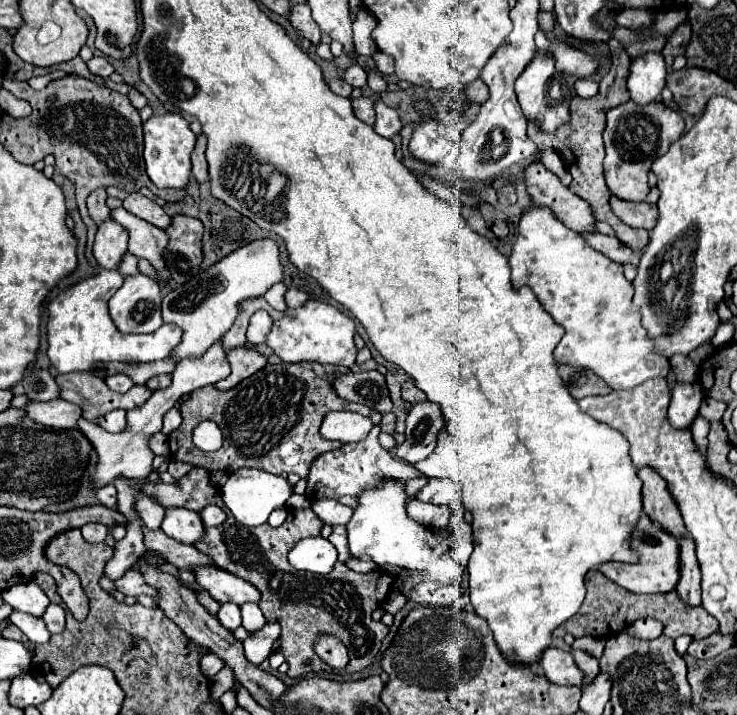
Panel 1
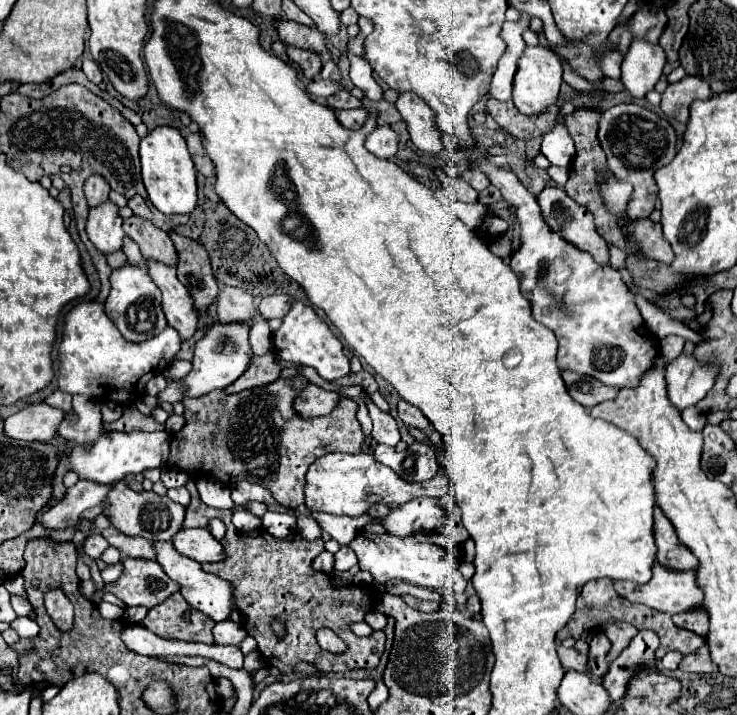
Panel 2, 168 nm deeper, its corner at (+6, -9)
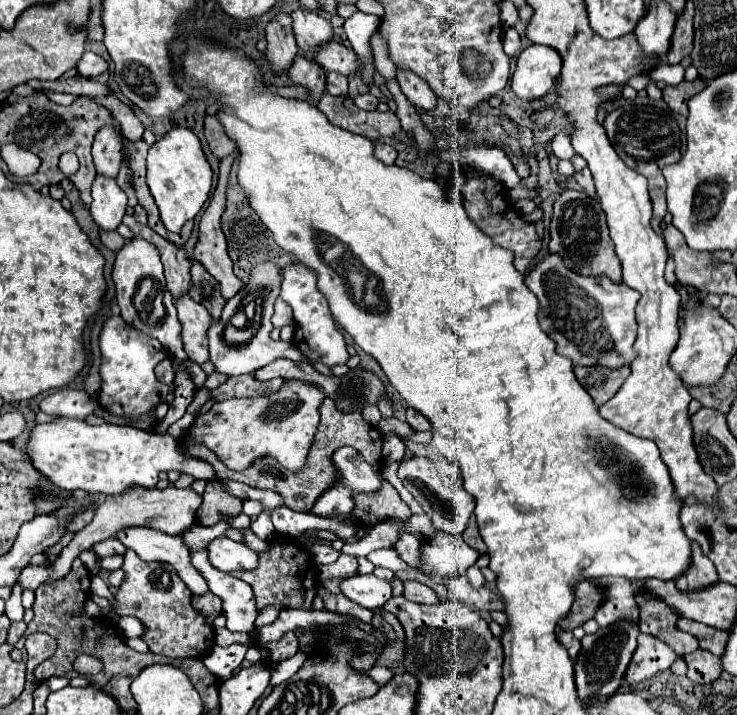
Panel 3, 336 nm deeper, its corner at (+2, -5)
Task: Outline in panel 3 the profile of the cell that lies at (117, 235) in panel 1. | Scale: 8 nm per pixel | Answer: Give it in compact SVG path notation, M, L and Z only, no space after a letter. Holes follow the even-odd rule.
M95 178L91 216L99 230L113 232L121 224L127 208L127 196L111 178Z

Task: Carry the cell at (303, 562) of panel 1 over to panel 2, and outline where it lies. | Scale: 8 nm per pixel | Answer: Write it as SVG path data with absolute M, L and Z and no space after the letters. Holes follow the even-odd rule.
M321 552L321 554L313 560L313 570L331 574L331 572L333 572L333 554L329 554L329 552Z

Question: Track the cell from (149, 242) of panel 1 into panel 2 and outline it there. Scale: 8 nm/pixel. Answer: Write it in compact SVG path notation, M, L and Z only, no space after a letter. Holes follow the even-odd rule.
M147 262L153 282L163 292L163 312L171 328L179 332L181 342L191 340L199 328L199 316L193 306L189 290L177 280L173 266L163 266L159 262Z

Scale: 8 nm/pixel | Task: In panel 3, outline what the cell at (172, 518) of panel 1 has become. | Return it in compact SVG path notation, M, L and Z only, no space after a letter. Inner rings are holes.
M219 536L207 544L207 558L223 572L253 570L257 566L257 552L249 550L241 542L233 542L227 536Z

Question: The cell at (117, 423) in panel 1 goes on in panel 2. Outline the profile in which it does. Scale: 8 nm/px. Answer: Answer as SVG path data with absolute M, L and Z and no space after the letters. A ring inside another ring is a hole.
M75 396L73 406L75 406L79 420L77 422L63 420L57 428L57 434L67 440L79 442L79 444L93 444L105 432L105 428L101 424L99 400L87 398L87 396Z

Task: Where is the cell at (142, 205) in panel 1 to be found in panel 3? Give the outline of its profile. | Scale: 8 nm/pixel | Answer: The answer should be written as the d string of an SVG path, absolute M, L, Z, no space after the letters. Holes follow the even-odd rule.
M125 216L123 224L127 224L137 236L145 238L147 242L151 242L159 250L161 262L165 266L167 288L173 294L173 298L179 298L183 292L187 292L189 284L191 284L191 276L189 276L191 260L189 260L187 252L181 246L175 246L173 242L167 242L165 238L161 238L159 234L155 234L149 226L139 224L133 216Z

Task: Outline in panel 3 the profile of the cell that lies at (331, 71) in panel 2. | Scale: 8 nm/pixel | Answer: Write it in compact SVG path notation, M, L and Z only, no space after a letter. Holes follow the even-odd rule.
M329 72L327 74L327 92L333 96L347 96L347 76Z

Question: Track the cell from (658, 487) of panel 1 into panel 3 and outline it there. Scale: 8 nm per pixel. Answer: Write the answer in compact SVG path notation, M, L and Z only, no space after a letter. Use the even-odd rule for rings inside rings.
M691 542L691 546L693 546L691 568L687 568L685 574L679 574L679 578L675 578L675 584L679 590L705 588L705 586L715 584L719 580L713 562L697 548L697 542Z

